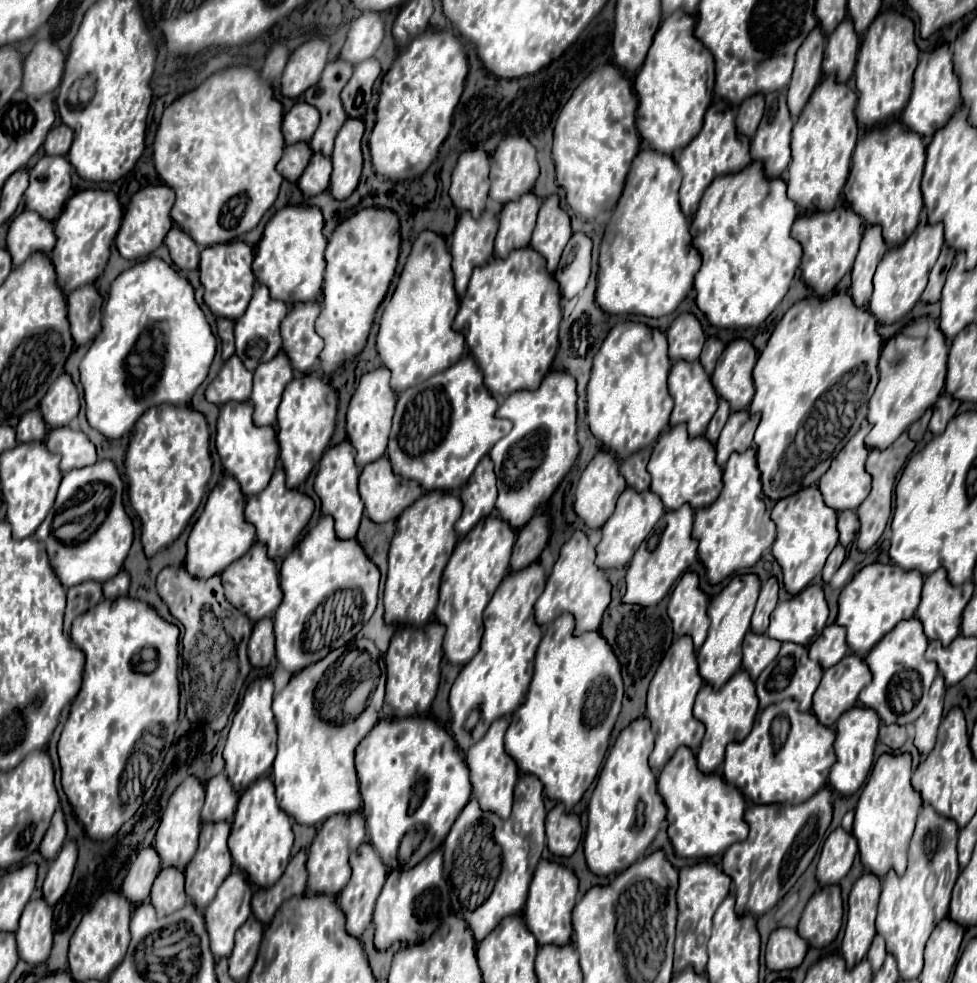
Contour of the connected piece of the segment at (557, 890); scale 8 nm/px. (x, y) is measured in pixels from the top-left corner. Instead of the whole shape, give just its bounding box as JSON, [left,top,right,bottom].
[523,860,577,946]

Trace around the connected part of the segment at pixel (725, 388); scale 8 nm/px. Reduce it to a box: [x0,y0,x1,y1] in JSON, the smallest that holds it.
[711,340,757,412]

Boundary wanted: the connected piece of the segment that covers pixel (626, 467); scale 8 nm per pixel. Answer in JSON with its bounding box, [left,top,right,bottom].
[619,448,651,492]

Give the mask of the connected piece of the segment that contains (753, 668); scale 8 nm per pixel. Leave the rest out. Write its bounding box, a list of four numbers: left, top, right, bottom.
[743,632,781,680]

